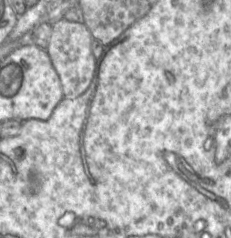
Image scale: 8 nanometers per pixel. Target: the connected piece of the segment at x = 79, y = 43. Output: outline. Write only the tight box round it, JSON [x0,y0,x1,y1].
[47,18,96,98]

